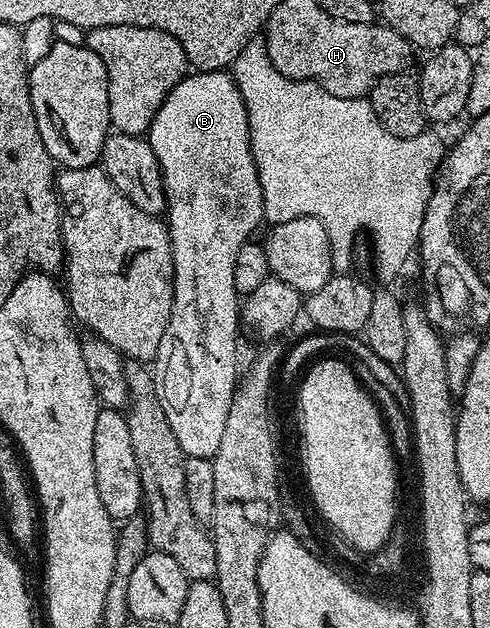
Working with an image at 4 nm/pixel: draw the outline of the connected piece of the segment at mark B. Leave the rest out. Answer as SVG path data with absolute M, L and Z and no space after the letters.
M192 71L165 95L165 101L154 115L153 123L146 134L146 140L154 151L160 174L164 180L164 195L168 198L166 224L168 235L172 238L172 258L174 259L174 283L172 284L172 310L170 323L166 323L166 335L162 335L162 343L158 343L158 351L154 358L152 382L158 395L158 403L162 403L162 411L166 411L166 420L170 422L170 431L174 431L174 439L182 447L185 457L213 457L218 451L218 443L222 443L222 431L226 431L226 415L230 415L232 396L236 394L238 369L236 373L236 323L242 319L242 309L238 304L238 294L234 287L234 263L238 251L249 240L248 237L260 221L265 220L262 187L258 179L256 164L252 159L252 144L248 130L248 112L244 100L238 90L236 81L228 71Z

